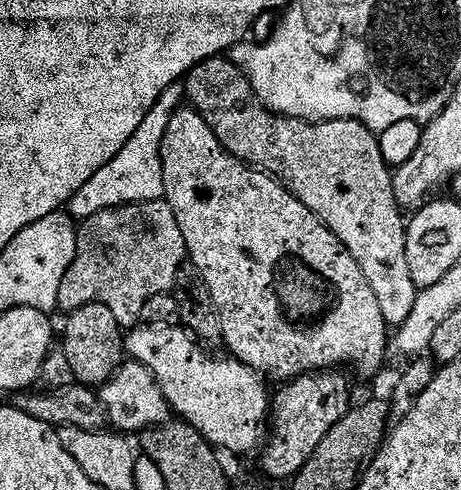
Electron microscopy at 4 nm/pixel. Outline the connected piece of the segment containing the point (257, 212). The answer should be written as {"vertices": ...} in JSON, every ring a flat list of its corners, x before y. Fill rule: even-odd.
{"vertices":[[184,105,181,111,174,112,169,119,166,119,160,156,164,178,164,199,170,205,170,209,174,209,174,217,178,217,178,225,182,229,182,237,186,241,188,250,187,258,198,269,198,273,202,273,202,281,206,281,210,289,210,297,214,297,214,305,218,309,220,318,219,334,224,335,224,343,232,350,229,352,235,358,248,367,253,367,265,377,273,375,276,379,281,378,280,380,285,378,284,367,289,371,287,373,289,376,295,377,321,369,340,369,345,366,343,363,357,367,364,375,372,375,383,365,384,358,388,355,388,347,390,351,390,328,382,317,382,309,378,309,378,300,374,298,374,289,370,289,370,281,366,281,358,261,350,257,346,245,342,245,342,241,334,237,331,229,318,216,310,213,310,209,306,209,302,201,298,201,298,197,291,195,280,180,272,178,266,171,244,163,241,159,235,159,218,141,214,129,210,129,210,125,206,125,203,117,188,105]]}

